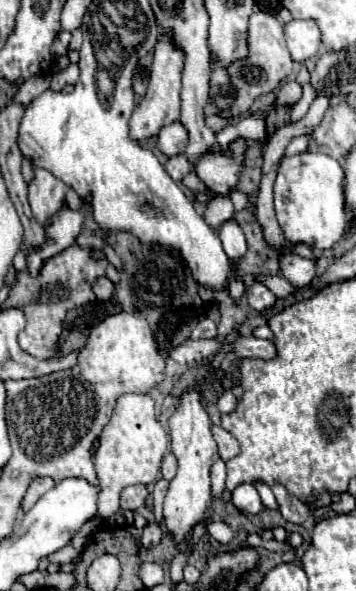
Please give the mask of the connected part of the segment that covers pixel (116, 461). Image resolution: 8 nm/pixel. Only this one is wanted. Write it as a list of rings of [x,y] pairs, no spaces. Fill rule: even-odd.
[[[122,394],[118,398],[114,414],[112,414],[112,420],[104,428],[104,434],[100,434],[100,452],[96,450],[96,454],[94,454],[94,458],[96,458],[96,474],[98,474],[100,484],[104,486],[104,494],[100,494],[98,516],[102,516],[106,520],[108,516],[112,516],[120,508],[120,492],[122,492],[122,488],[126,488],[130,484],[150,484],[150,482],[158,480],[160,462],[162,462],[162,456],[166,454],[168,442],[170,440],[168,440],[168,434],[166,434],[164,426],[156,420],[154,400],[148,394]]]

